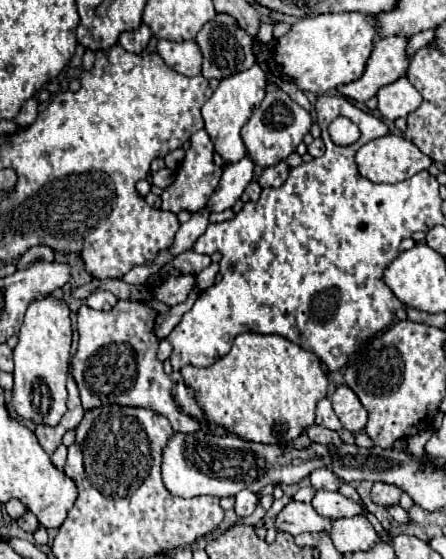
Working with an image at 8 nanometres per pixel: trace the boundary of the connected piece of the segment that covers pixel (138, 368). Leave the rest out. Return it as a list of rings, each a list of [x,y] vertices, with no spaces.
[[[119,300],[109,312],[91,310],[83,304],[77,312],[79,346],[71,360],[71,374],[77,382],[81,404],[85,410],[119,404],[149,408],[163,414],[175,432],[197,432],[199,422],[177,408],[171,390],[173,382],[163,372],[163,364],[157,360],[159,340],[153,334],[153,322],[157,312],[143,302]]]

